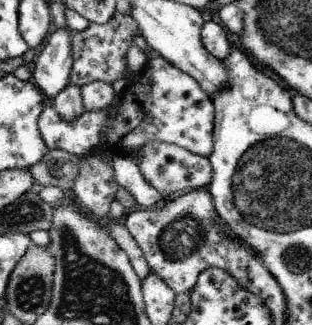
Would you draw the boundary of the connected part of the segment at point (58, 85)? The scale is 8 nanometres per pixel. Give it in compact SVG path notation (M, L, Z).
M68 27L57 29L48 36L48 41L39 57L33 61L32 82L44 91L51 102L60 91L64 91L74 66L72 59L72 34Z

